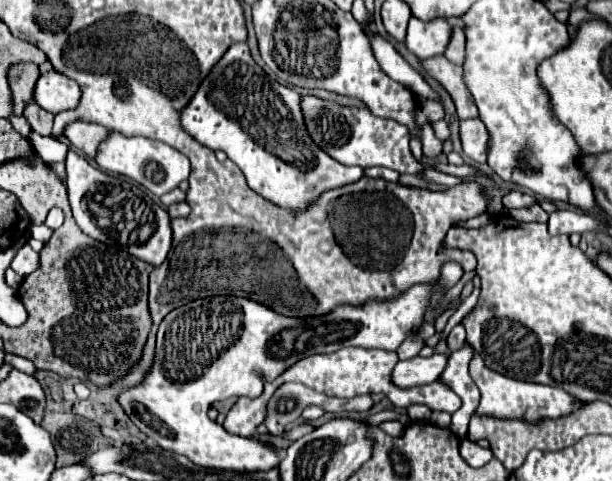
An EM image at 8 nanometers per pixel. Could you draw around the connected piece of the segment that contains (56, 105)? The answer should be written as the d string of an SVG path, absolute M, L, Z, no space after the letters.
M55 70L41 74L41 78L37 80L35 102L53 114L75 108L79 104L79 98L81 98L79 84Z

